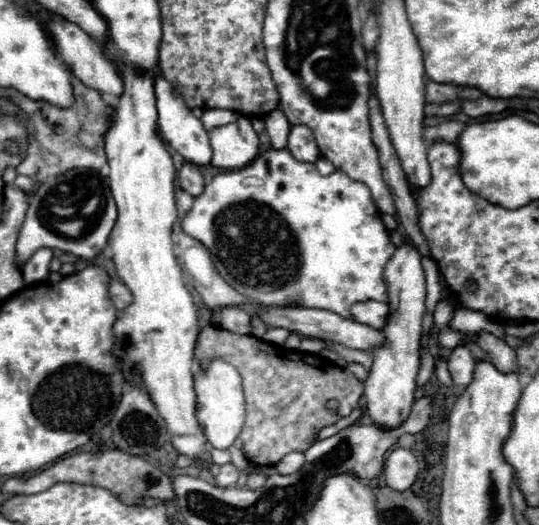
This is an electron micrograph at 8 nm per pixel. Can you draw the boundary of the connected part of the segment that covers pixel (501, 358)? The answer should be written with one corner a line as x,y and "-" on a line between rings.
479,333
479,347
483,351
487,351
489,361
495,365
495,369
499,369
501,373
517,373
519,365
515,365
515,351
511,347
507,347
499,337
493,337
489,333

